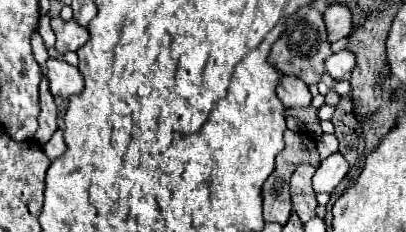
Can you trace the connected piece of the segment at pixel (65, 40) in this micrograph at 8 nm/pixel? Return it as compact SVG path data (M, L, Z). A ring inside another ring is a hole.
M54 17L52 19L52 29L56 33L56 49L58 53L68 53L68 51L76 51L80 49L88 39L88 29L78 25L74 19L64 21L62 17Z

